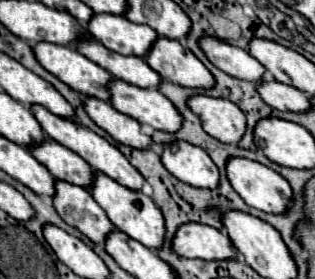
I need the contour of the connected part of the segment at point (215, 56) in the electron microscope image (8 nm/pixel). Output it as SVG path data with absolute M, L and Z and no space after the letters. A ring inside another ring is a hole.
M209 34L199 38L199 46L211 64L235 78L257 82L265 76L265 68L239 46L233 46Z

